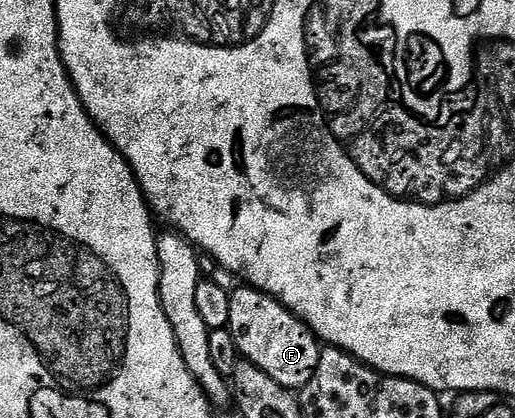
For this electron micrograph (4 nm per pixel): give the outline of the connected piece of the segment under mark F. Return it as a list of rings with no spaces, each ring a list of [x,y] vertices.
[[[248,285],[238,287],[239,289],[233,289],[230,292],[229,323],[227,326],[237,343],[240,358],[261,367],[261,371],[265,371],[265,375],[269,375],[269,379],[281,383],[281,387],[292,391],[304,389],[309,383],[309,379],[313,379],[313,371],[317,371],[321,348],[319,338],[291,309],[285,308],[279,298],[271,297],[269,294]]]

